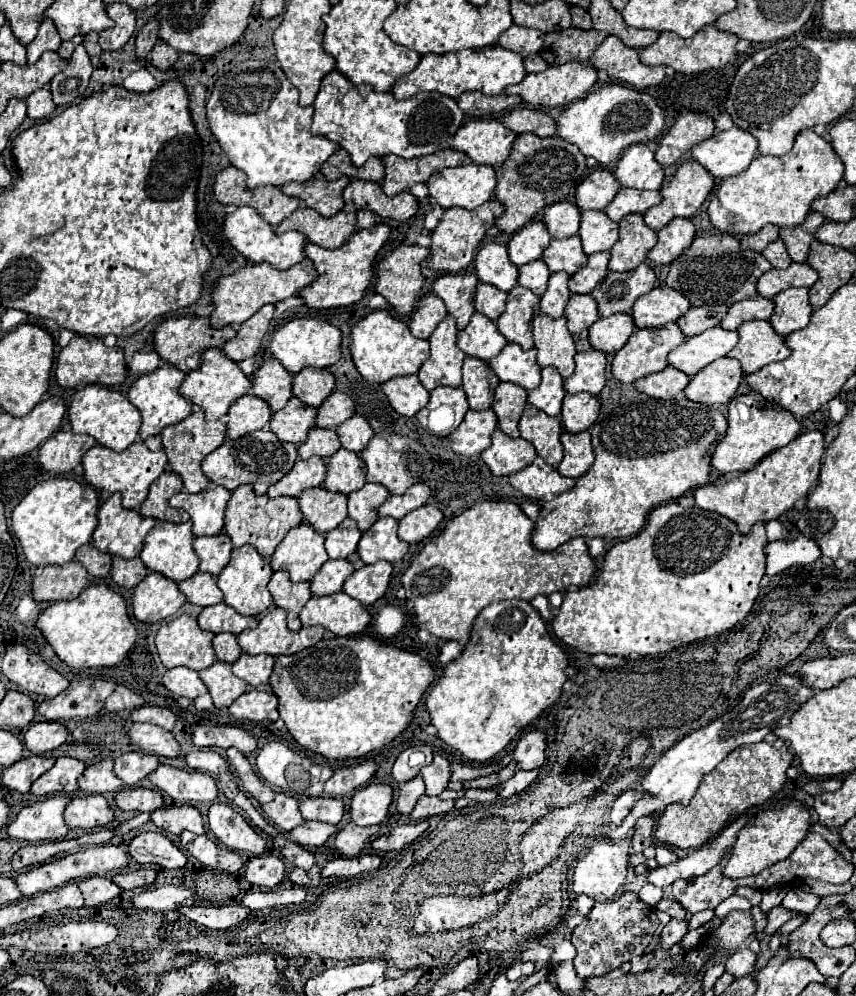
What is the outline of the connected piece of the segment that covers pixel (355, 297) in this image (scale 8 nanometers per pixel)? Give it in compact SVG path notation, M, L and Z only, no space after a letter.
M380 223L380 225L374 225L372 229L362 229L352 233L344 245L332 251L318 247L314 243L306 243L304 255L314 263L318 277L312 281L312 285L306 285L304 289L300 289L298 297L304 301L304 305L310 309L330 309L330 307L346 307L346 305L358 303L374 277L372 273L374 259L380 247L386 243L388 235L390 235L390 229Z

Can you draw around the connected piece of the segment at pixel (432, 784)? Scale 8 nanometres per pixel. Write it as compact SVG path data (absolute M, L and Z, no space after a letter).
M436 755L434 761L430 765L426 765L426 769L422 769L422 777L424 777L424 783L426 783L426 795L440 795L446 787L448 787L448 781L450 781L450 763Z

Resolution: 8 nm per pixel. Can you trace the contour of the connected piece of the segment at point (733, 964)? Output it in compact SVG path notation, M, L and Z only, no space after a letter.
M748 947L730 951L730 953L726 955L726 971L734 973L736 979L748 975L748 973L754 969L754 963L756 963L756 953L750 951Z

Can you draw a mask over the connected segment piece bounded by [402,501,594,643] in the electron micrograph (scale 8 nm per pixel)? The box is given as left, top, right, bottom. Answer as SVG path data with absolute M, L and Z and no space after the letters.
M482 501L460 515L452 517L444 529L430 537L430 541L422 547L422 551L412 559L410 567L402 575L402 587L406 591L406 599L414 605L416 625L418 629L426 629L432 635L446 641L462 641L470 639L470 627L486 605L504 601L504 599L524 599L530 601L536 595L550 595L556 591L566 591L570 585L582 587L588 585L594 575L594 561L588 555L588 547L584 537L576 537L566 541L562 547L556 547L550 553L542 553L530 545L530 533L534 529L534 521L530 521L516 503L510 501Z

